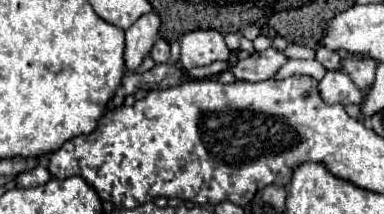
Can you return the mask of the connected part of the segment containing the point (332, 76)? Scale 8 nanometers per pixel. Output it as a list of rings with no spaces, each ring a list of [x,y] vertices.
[[[327,72],[325,78],[319,82],[319,92],[325,102],[341,106],[361,104],[363,100],[363,90],[359,90],[343,72]]]

